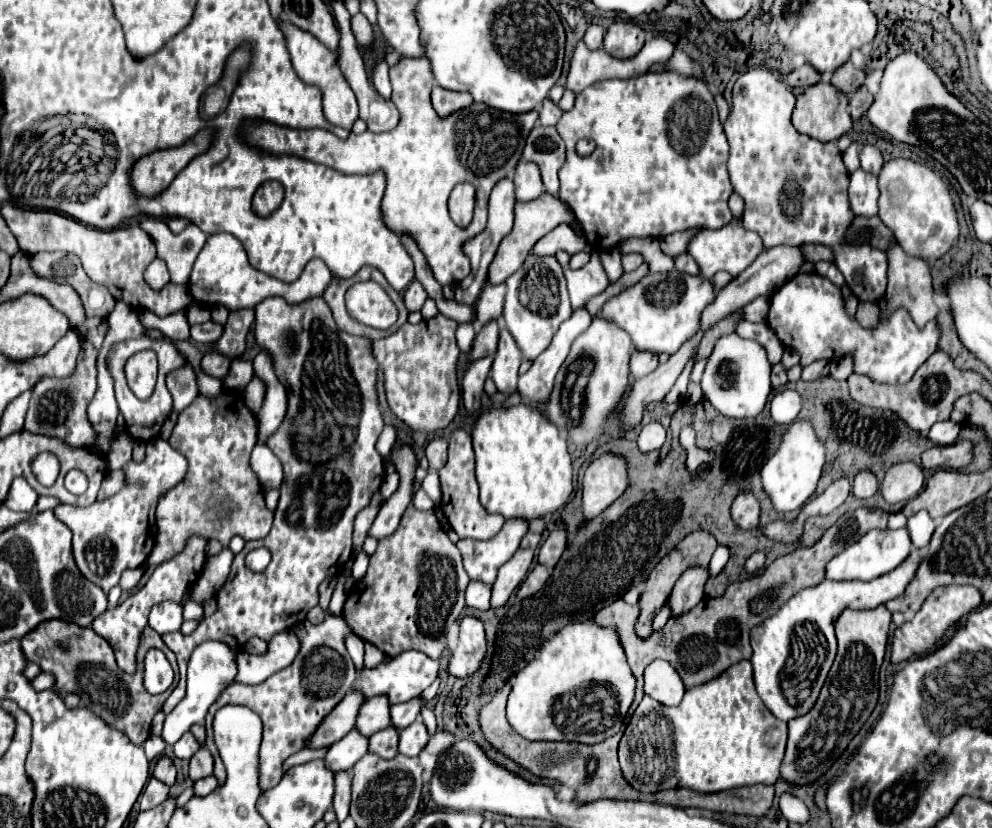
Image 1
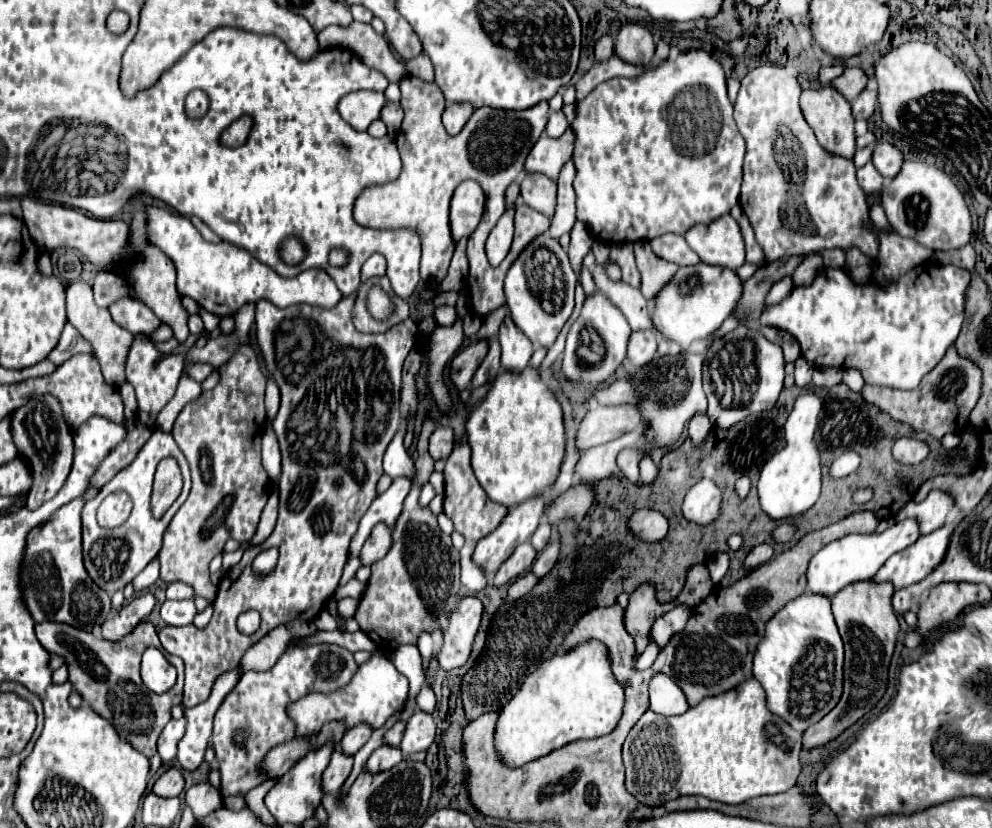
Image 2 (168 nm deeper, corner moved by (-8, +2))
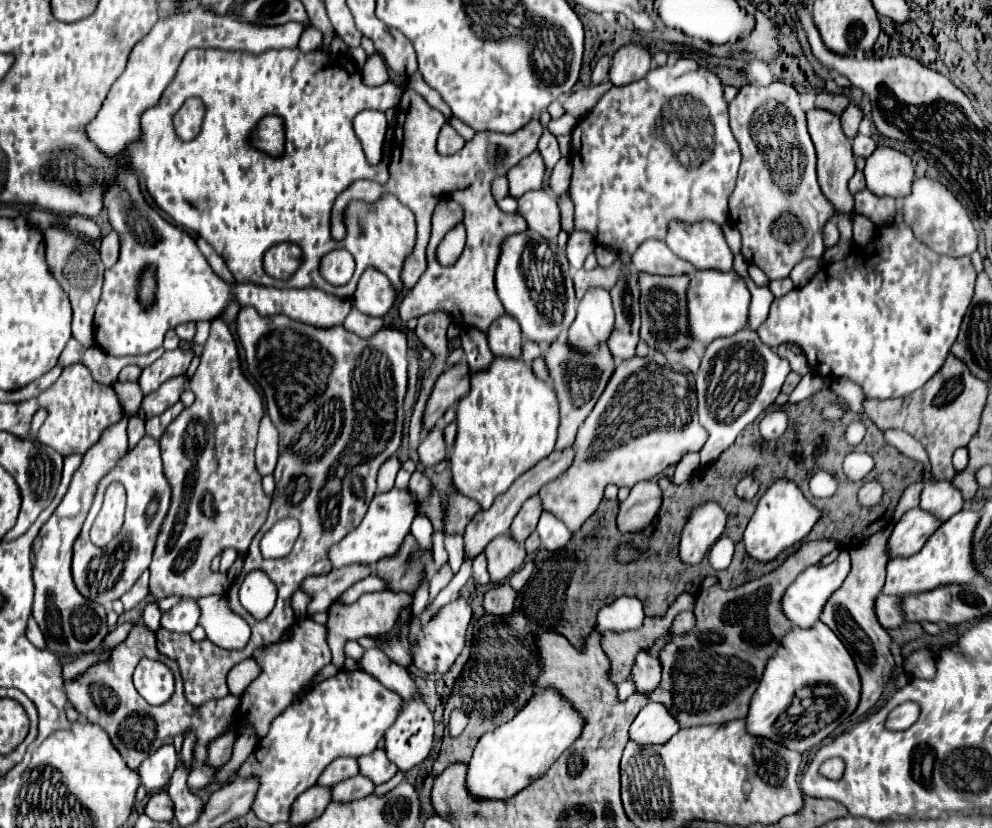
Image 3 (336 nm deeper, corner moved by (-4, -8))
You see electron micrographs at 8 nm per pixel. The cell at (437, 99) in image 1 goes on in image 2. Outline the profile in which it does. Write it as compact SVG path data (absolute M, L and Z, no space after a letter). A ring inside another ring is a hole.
M468 102L448 104L444 108L444 116L442 116L444 128L448 130L448 134L458 134L464 128L464 124L468 122L468 118L472 116L472 112L474 110L472 110L472 106L468 106Z

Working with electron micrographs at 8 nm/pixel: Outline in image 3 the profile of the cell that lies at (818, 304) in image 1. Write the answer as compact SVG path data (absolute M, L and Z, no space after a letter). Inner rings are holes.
M896 208L894 220L880 224L866 246L852 248L852 258L826 264L806 286L776 298L766 322L758 328L758 336L770 348L778 348L784 342L798 344L812 370L826 380L854 380L866 392L866 398L904 398L942 368L970 306L974 280L976 270L970 256L952 258L932 252L904 224L902 208Z

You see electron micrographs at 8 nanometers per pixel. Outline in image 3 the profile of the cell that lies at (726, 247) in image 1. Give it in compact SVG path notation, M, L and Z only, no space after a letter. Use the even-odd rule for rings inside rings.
M710 220L696 224L672 222L666 234L668 248L696 270L732 270L732 252L724 240L722 228Z

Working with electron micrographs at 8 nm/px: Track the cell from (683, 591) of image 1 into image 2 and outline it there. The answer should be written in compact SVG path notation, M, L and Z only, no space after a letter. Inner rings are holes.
M676 606L676 610L670 610L668 614L662 614L660 618L656 618L650 638L656 644L660 644L660 648L666 646L666 642L672 638L672 634L678 634L680 630L684 630L690 614L692 614L690 606Z

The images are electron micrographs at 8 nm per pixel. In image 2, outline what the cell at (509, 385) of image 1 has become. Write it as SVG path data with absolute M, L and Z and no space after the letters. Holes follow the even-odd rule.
M506 316L504 324L500 326L498 342L502 346L502 370L522 372L528 366L534 348L532 342L516 328L510 316Z

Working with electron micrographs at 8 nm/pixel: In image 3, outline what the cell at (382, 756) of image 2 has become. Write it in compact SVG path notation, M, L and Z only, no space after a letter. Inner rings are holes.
M358 774L350 780L336 784L330 792L332 792L332 802L352 802L352 800L360 800L360 798L372 794L374 784Z

